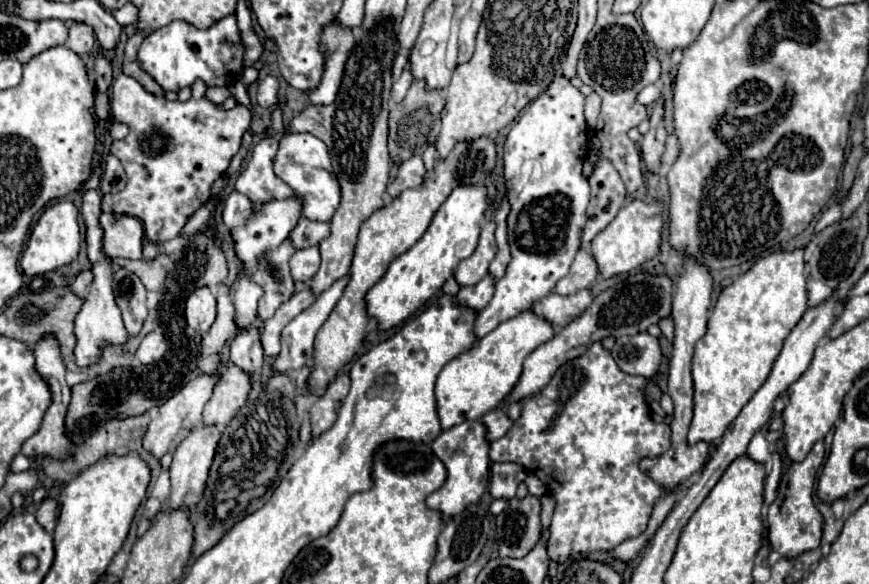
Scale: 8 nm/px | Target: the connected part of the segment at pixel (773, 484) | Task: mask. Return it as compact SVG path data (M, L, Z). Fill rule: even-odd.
M776 452L774 458L772 458L772 468L770 468L770 474L766 478L766 488L764 488L764 502L766 504L772 504L774 498L776 498L780 474L782 474L782 454Z

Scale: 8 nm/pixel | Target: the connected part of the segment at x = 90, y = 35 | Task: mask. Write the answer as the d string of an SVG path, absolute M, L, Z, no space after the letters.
M74 22L68 30L68 42L66 46L70 50L74 50L80 56L86 56L94 50L94 32L92 26L84 24L84 22Z

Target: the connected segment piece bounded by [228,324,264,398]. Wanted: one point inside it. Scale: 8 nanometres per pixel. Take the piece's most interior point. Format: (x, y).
(245, 349)

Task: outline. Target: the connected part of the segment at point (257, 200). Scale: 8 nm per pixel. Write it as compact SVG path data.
M268 136L258 142L258 146L252 152L252 158L246 166L246 170L238 176L234 188L248 196L252 200L254 210L258 210L264 202L270 200L286 200L292 198L294 192L290 186L286 186L274 172L272 172L272 160L276 156L278 140Z

